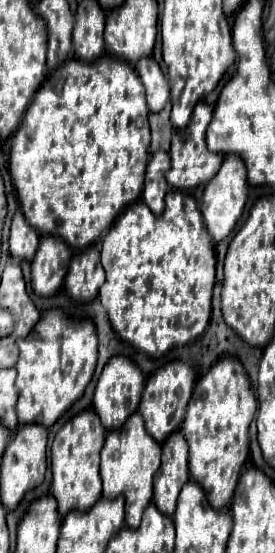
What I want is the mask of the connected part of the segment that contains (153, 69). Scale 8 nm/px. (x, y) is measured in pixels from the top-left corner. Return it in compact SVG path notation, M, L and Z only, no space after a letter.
M142 58L136 64L136 74L140 76L144 88L146 88L146 102L150 112L160 112L170 96L170 88L168 82L160 70L160 66L156 64L154 58Z

